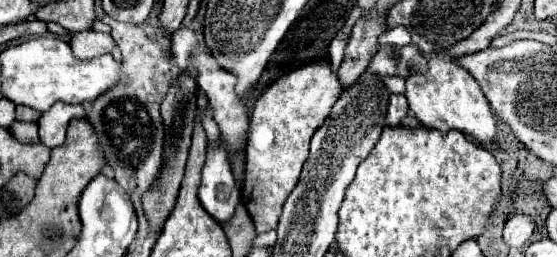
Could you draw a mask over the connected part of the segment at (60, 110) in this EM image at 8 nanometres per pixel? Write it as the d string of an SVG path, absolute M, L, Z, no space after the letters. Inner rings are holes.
M56 102L38 120L40 142L50 149L64 144L68 124L74 118L86 118L86 112L82 106L66 106L62 102Z

